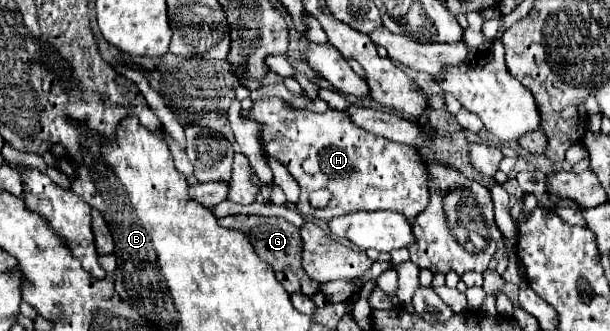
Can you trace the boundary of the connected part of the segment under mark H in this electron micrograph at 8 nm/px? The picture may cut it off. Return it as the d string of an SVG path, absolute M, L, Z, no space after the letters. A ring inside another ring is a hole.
M277 97L257 99L255 107L249 113L243 111L243 115L259 121L263 125L263 131L261 131L263 151L269 153L271 157L279 159L287 167L287 171L293 175L293 179L299 183L301 195L299 195L297 209L301 215L329 221L329 219L359 213L359 211L391 209L391 211L403 213L411 221L411 219L415 219L415 215L419 215L419 211L425 211L425 207L429 203L427 165L417 147L395 143L381 135L373 135L373 133L365 131L363 127L357 127L351 121L351 117L345 115L345 111L327 109L325 113L315 113L309 109L291 109ZM319 189L327 189L331 193L331 201L323 209L313 207L309 203L309 195Z

